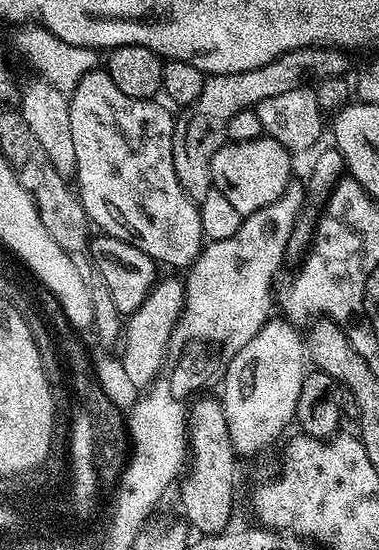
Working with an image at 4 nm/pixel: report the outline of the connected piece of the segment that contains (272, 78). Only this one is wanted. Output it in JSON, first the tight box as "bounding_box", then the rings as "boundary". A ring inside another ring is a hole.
{"bounding_box":[172,46,351,203],"boundary":[[[305,46],[280,55],[258,70],[241,70],[235,74],[212,74],[207,77],[204,92],[177,115],[172,136],[172,164],[176,164],[176,178],[196,203],[212,189],[212,160],[228,139],[228,120],[236,112],[256,108],[260,100],[268,96],[281,96],[284,92],[296,92],[296,88],[314,88],[329,78],[349,75],[351,55],[336,46]]]}

